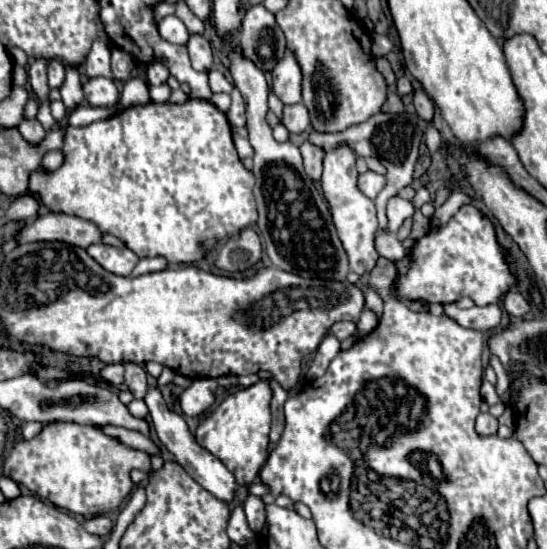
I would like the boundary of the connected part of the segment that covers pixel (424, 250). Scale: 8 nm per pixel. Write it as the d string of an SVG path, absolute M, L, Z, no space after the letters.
M461 206L445 228L437 234L429 232L419 238L419 244L415 242L411 256L413 264L409 272L399 278L399 292L411 300L447 304L467 296L477 306L489 306L501 302L503 294L515 282L495 240L493 224L473 206Z

